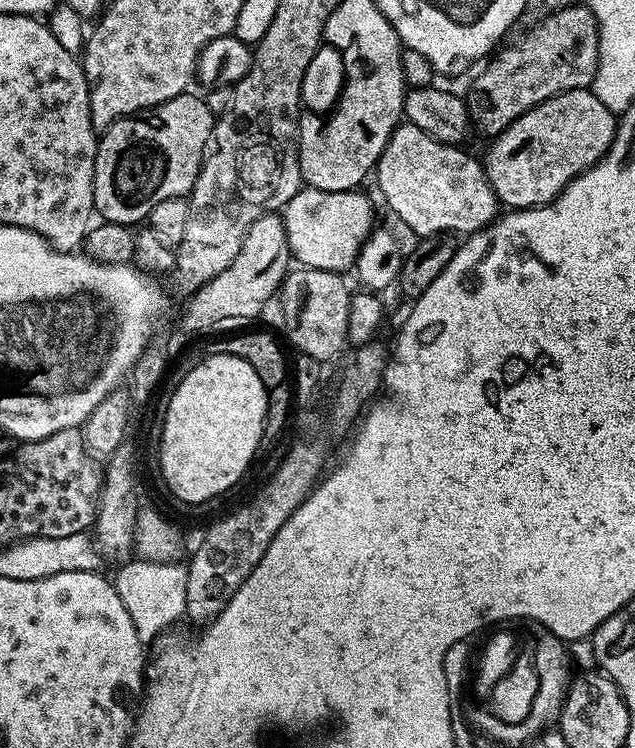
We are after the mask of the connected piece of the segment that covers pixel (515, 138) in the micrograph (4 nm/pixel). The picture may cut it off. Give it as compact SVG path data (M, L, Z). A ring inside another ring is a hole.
M588 88L563 92L526 110L522 118L491 137L492 145L482 156L484 173L497 201L508 210L551 204L575 176L594 167L607 154L617 123L617 113L606 110Z

